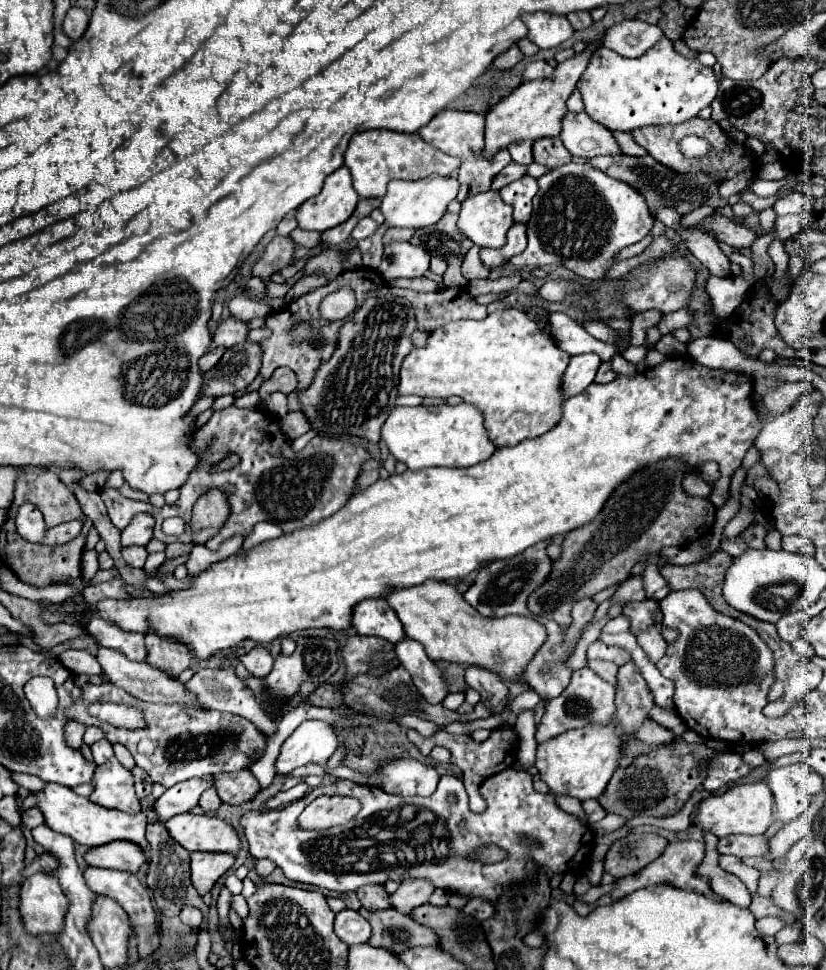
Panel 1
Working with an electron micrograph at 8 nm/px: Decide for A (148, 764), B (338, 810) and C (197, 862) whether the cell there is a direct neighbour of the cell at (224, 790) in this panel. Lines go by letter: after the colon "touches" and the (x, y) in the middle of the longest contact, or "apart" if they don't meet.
A: touches (232, 771)
B: apart
C: apart

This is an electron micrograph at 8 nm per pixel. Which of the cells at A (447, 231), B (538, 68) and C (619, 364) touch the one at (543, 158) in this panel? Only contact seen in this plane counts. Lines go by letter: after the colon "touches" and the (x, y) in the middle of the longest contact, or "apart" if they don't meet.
A: apart
B: apart
C: apart

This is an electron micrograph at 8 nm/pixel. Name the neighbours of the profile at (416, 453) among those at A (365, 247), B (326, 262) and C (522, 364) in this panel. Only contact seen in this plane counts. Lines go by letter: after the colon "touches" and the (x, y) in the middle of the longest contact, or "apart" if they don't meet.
A: apart
B: apart
C: touches (483, 422)

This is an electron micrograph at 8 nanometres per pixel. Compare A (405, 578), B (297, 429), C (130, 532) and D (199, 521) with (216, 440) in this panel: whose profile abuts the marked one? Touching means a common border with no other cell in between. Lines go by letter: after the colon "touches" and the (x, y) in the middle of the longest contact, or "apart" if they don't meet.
A: touches (322, 519)
B: touches (284, 432)
C: touches (140, 513)
D: touches (194, 505)

